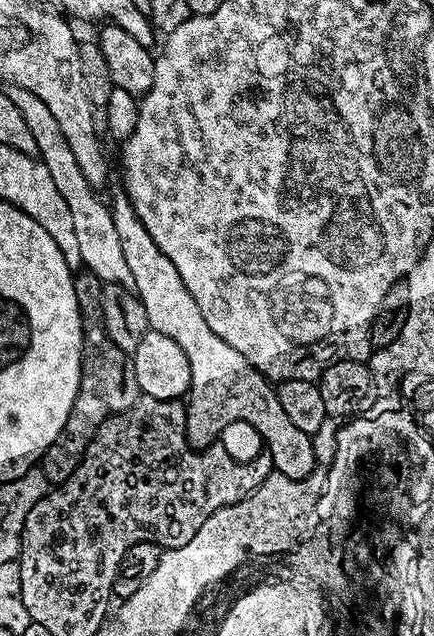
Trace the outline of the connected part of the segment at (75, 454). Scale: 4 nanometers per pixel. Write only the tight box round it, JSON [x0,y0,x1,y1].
[39,271,139,487]

